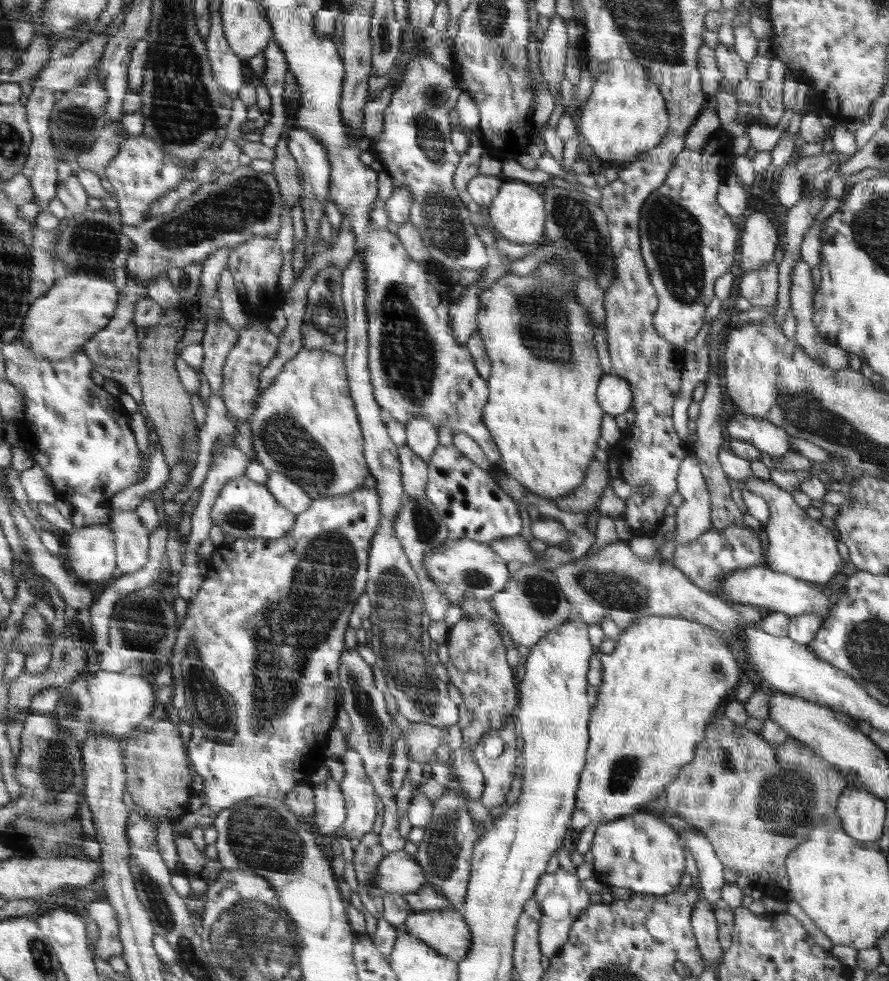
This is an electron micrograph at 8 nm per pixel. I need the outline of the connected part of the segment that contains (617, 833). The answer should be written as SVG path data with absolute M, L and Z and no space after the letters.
M639 810L633 815L598 824L591 845L594 856L593 874L596 879L598 878L598 882L629 889L633 893L669 895L678 888L680 878L684 874L684 850L680 848L678 838L680 836L676 834L676 830L668 826L668 823L664 824L656 816L644 814L644 811Z

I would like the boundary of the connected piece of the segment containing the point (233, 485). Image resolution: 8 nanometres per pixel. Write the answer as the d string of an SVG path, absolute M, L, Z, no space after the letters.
M244 475L225 485L214 501L210 516L213 526L218 525L224 533L236 539L281 539L291 531L297 520L297 514L278 502L265 485L254 483Z

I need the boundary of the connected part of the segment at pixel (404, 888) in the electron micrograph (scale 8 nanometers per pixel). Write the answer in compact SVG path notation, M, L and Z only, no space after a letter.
M403 849L387 853L375 870L375 881L384 894L404 895L421 891L428 879L414 856Z

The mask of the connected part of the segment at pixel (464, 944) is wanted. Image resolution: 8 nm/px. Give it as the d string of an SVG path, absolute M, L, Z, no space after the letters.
M439 910L413 912L404 922L406 934L422 940L449 960L458 964L472 947L472 934L461 911Z

